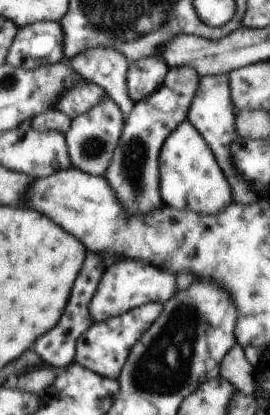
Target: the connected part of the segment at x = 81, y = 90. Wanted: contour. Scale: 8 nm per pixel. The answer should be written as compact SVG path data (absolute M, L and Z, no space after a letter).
M81 80L61 95L55 108L73 119L85 115L92 107L100 104L106 96L107 92L101 86Z

